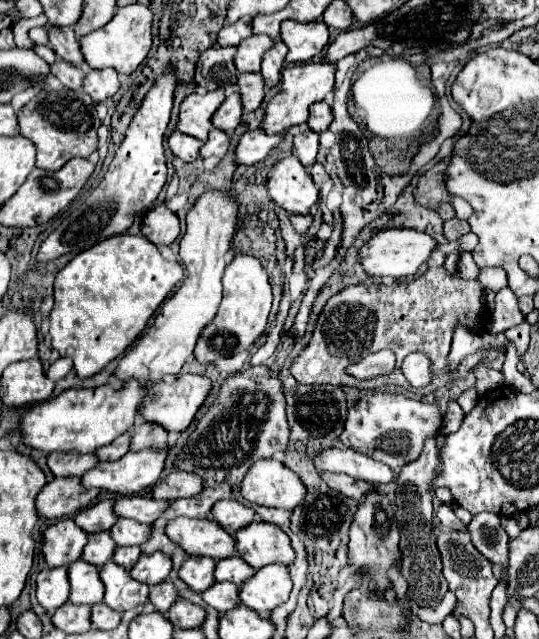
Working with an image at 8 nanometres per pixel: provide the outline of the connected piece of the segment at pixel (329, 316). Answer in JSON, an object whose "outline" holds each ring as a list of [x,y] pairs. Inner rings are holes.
{"outline":[[[430,264],[430,268],[412,282],[400,282],[392,286],[384,286],[384,284],[346,286],[324,304],[314,324],[312,340],[292,360],[290,374],[300,384],[330,384],[330,386],[358,388],[360,380],[348,376],[344,368],[348,364],[360,362],[370,352],[388,348],[396,354],[396,368],[388,376],[388,382],[422,396],[436,392],[440,386],[446,386],[452,380],[466,378],[466,374],[482,360],[494,360],[502,354],[500,350],[488,350],[488,352],[484,350],[468,356],[458,366],[456,372],[448,372],[446,368],[446,356],[450,352],[452,332],[456,324],[466,324],[474,334],[476,334],[476,326],[486,324],[486,312],[480,304],[480,292],[482,286],[476,280],[464,280],[452,276],[448,274],[446,268],[436,268],[434,264]],[[410,352],[424,352],[430,360],[430,374],[434,378],[424,388],[414,388],[400,370],[402,360]]]}

